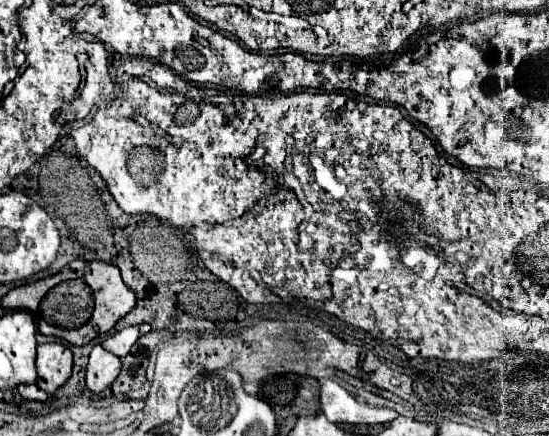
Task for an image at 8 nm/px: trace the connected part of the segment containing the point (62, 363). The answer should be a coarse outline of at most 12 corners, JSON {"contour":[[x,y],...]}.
{"contour":[[38,345],[34,383],[24,399],[46,401],[70,377],[72,351]]}

